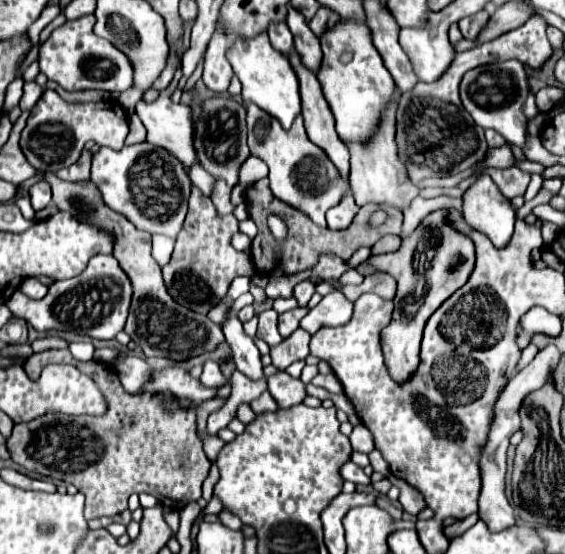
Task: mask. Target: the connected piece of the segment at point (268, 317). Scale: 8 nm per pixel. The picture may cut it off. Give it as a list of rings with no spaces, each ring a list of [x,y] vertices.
[[[265,310],[261,314],[257,314],[259,318],[259,326],[257,326],[257,336],[263,338],[269,346],[279,344],[283,338],[277,332],[277,312],[275,310]]]

